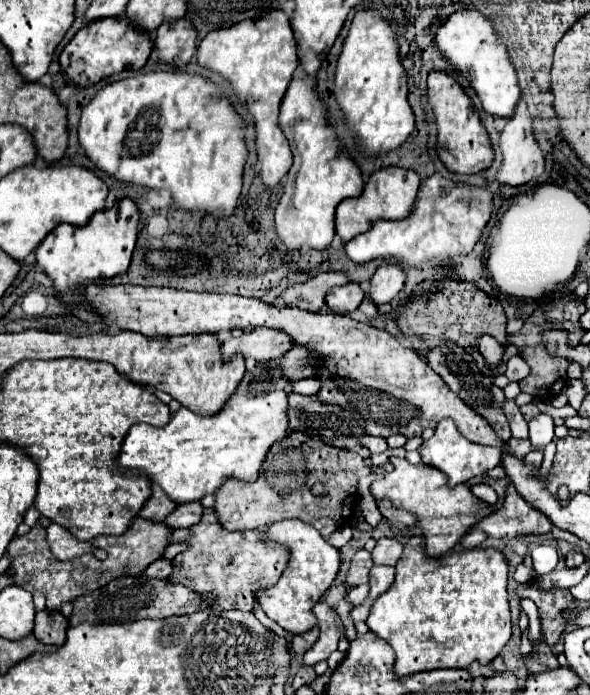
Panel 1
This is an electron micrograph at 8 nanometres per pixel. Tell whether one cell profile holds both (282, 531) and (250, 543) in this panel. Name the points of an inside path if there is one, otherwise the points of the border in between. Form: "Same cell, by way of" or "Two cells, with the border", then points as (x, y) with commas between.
Two cells, with the border (256, 603), (256, 587), (275, 585), (275, 582), (279, 581), (289, 561), (287, 549), (276, 544), (267, 544), (259, 534), (259, 530)

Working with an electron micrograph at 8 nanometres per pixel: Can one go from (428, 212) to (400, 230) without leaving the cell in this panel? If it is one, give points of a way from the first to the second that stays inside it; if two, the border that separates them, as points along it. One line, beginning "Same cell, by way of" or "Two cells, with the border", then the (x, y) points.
Same cell, by way of (399, 237)

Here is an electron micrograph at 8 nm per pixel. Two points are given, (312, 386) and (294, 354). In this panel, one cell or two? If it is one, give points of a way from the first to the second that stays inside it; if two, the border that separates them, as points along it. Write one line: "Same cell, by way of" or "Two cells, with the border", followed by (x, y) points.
Two cells, with the border (290, 385), (294, 384), (296, 381), (301, 381), (302, 379), (315, 377)

